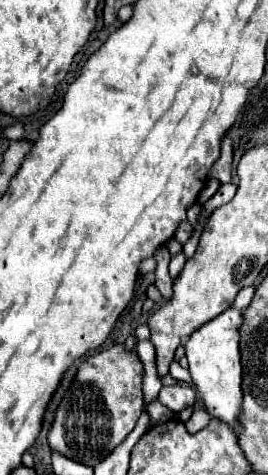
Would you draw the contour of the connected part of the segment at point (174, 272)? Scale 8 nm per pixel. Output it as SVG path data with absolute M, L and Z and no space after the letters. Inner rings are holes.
M179 252L177 256L171 258L171 264L169 264L169 276L171 276L171 280L175 280L179 276L179 272L183 270L183 266L185 266L185 256L183 256L183 252Z

